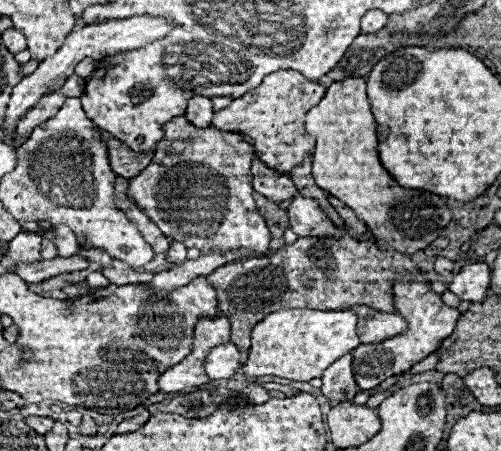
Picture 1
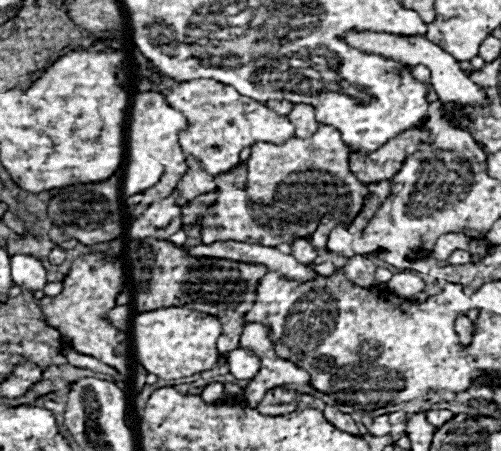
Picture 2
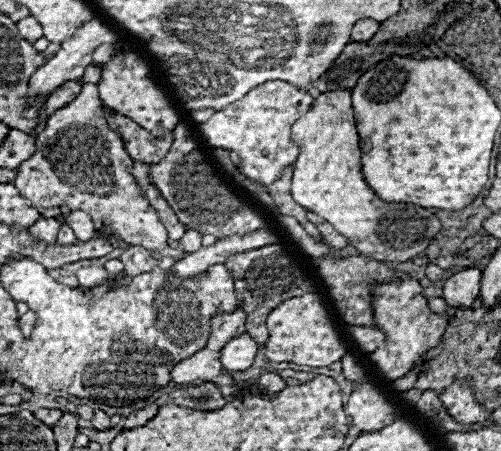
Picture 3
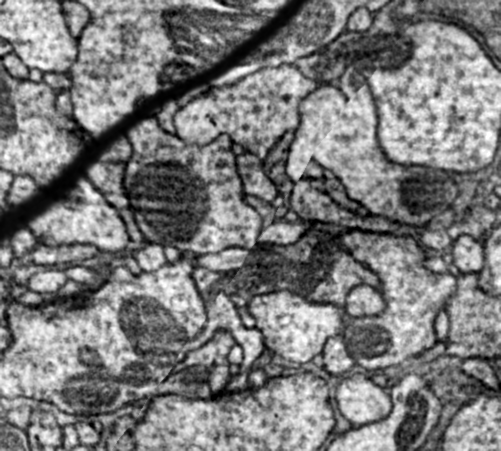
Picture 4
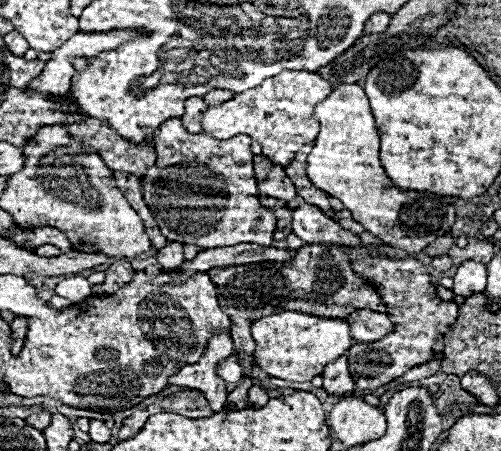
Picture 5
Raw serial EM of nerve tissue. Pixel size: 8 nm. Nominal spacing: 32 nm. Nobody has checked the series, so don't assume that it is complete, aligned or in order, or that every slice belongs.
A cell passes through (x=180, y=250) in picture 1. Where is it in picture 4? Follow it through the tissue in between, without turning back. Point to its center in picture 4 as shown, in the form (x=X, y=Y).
(x=151, y=257)

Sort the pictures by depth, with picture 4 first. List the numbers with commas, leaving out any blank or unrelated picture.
4, 5, 2, 3, 1

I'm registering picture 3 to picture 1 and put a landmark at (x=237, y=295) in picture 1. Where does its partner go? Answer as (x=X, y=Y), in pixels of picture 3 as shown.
(x=255, y=281)

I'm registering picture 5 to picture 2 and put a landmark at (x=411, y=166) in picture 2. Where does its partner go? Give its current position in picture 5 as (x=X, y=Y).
(x=94, y=159)

